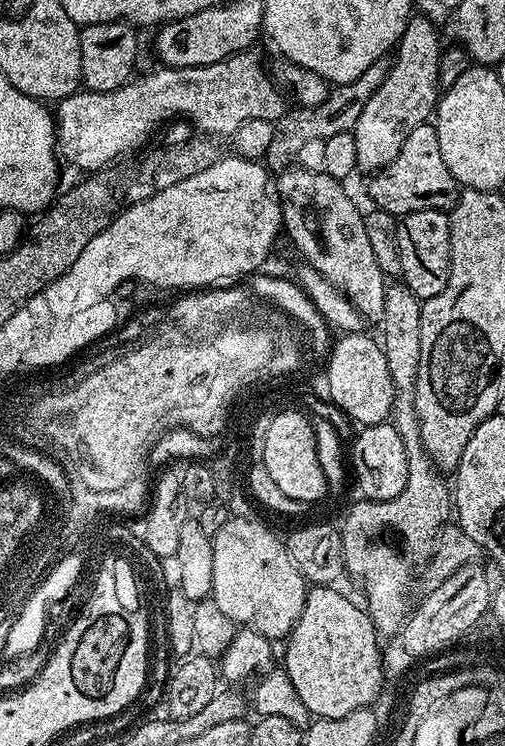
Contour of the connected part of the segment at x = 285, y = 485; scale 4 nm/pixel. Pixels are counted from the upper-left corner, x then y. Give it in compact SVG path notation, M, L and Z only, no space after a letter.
M278 416L270 425L265 436L264 464L271 481L289 498L297 499L309 506L315 505L315 500L327 497L328 486L326 475L318 462L318 450L315 448L317 436L313 421L305 416Z

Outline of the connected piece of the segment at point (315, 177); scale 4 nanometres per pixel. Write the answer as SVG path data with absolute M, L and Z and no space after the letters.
M289 166L279 173L278 195L282 213L282 228L292 239L292 244L304 255L303 259L311 264L318 274L322 274L335 288L344 293L352 305L360 311L365 321L383 321L384 290L386 277L378 258L374 258L374 249L370 247L370 238L366 234L365 213L352 201L345 185L325 172L314 172L299 166Z

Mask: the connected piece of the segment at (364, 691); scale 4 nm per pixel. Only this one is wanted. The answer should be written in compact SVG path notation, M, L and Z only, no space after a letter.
M312 586L308 588L308 597L304 599L302 614L286 637L288 645L284 648L284 661L282 661L284 673L290 678L290 682L294 684L294 690L298 690L298 698L306 706L308 713L313 717L322 719L346 718L347 715L353 714L359 708L368 708L375 705L375 700L380 696L380 687L384 684L384 660L380 657L380 644L382 644L382 640L376 634L374 622L368 617L367 611L359 603L356 605L354 601L347 600L338 589L339 587L336 586Z

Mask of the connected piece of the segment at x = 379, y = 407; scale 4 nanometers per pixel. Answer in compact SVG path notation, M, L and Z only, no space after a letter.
M363 331L350 332L341 335L333 343L326 361L326 372L328 370L328 392L332 400L352 420L357 420L357 425L367 426L369 424L382 424L391 417L392 403L396 397L394 382L390 378L390 369L386 366L386 354L384 353L379 339L371 340L364 336Z

